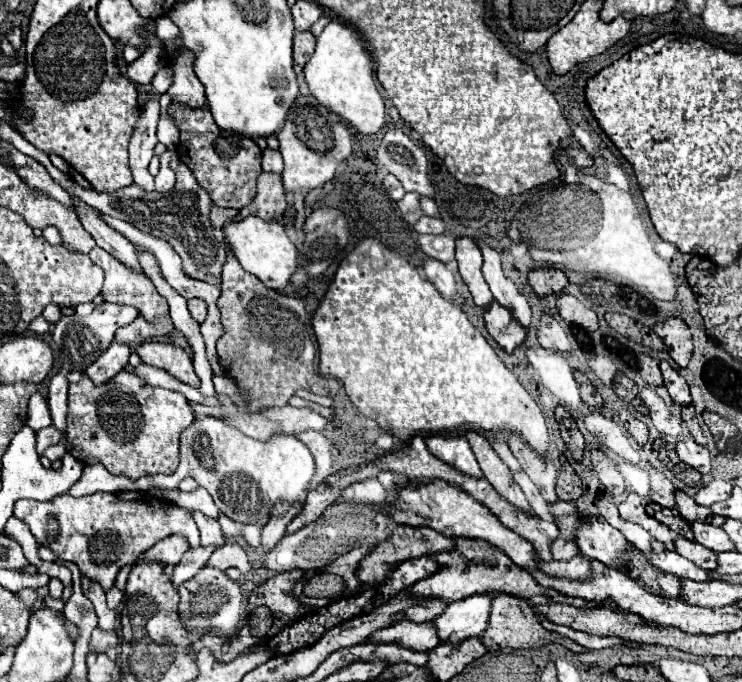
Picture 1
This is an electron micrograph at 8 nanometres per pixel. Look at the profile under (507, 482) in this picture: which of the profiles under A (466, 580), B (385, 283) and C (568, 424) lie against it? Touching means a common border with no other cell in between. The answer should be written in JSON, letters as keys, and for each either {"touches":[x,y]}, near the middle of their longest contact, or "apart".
{"A":"apart","B":{"touches":[476,430]},"C":"apart"}

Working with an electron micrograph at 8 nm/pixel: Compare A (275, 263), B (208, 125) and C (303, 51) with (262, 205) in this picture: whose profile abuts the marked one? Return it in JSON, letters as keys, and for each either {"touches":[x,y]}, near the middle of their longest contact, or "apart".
{"A":{"touches":[256,216]},"B":{"touches":[255,193]},"C":"apart"}

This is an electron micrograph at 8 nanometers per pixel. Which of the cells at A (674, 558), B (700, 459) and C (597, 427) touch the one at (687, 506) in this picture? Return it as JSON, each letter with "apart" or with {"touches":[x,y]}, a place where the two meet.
{"A":"apart","B":"apart","C":"apart"}

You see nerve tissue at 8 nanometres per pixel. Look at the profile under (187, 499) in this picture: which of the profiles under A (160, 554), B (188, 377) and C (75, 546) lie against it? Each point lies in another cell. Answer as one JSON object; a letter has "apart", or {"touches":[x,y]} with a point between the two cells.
{"A":"apart","B":"apart","C":{"touches":[175,504]}}

